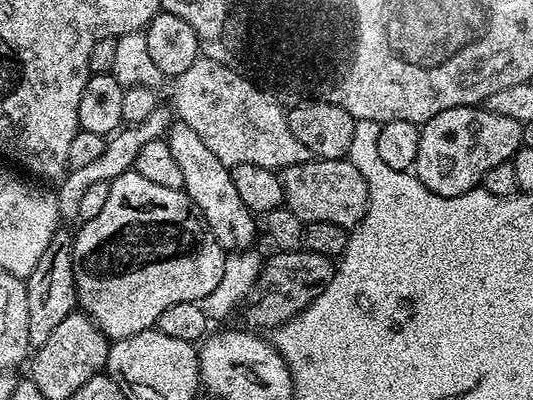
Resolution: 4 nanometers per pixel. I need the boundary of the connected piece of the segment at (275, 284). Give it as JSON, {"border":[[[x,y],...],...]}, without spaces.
{"border":[[[305,249],[275,250],[273,254],[271,259],[267,258],[263,262],[258,273],[256,294],[249,300],[251,303],[246,311],[246,319],[251,323],[251,328],[276,329],[289,319],[296,318],[300,312],[308,309],[308,305],[312,305],[312,301],[316,301],[316,297],[320,297],[320,293],[324,293],[324,289],[328,289],[336,270],[335,260],[331,256],[312,253]]]}

